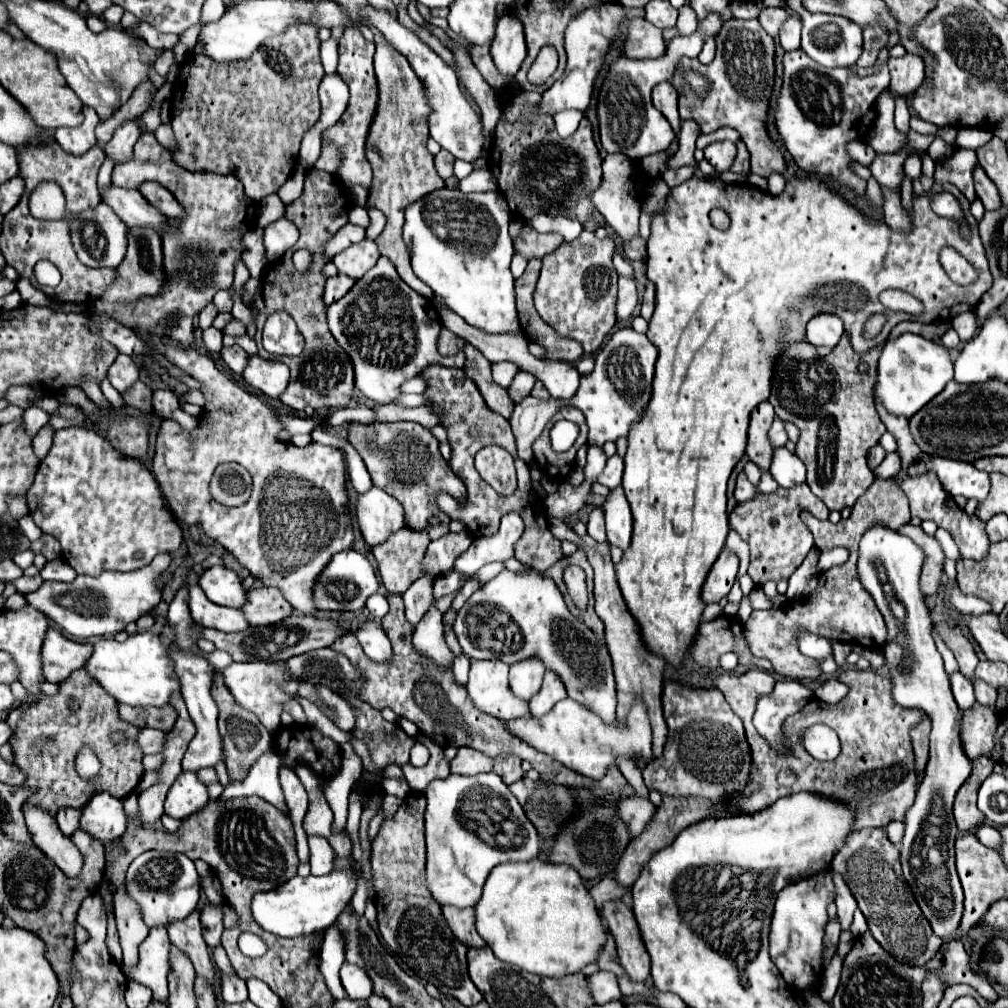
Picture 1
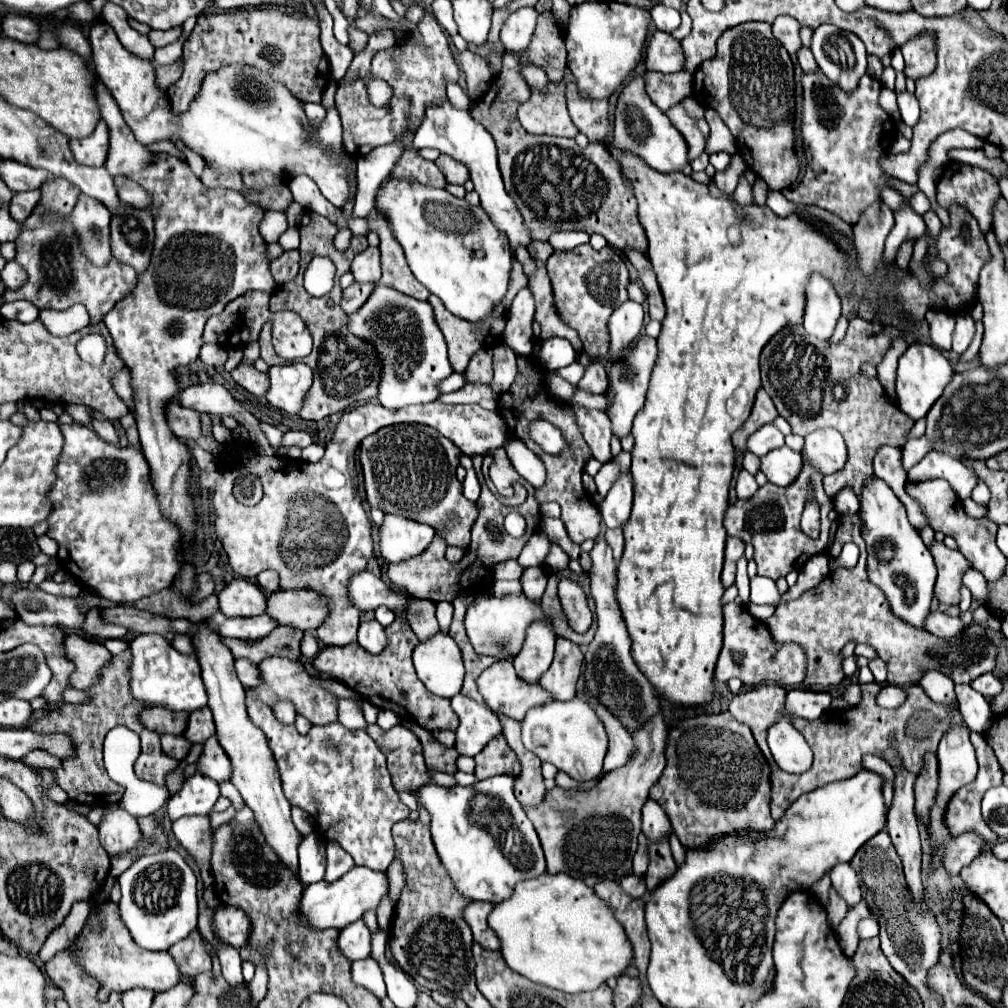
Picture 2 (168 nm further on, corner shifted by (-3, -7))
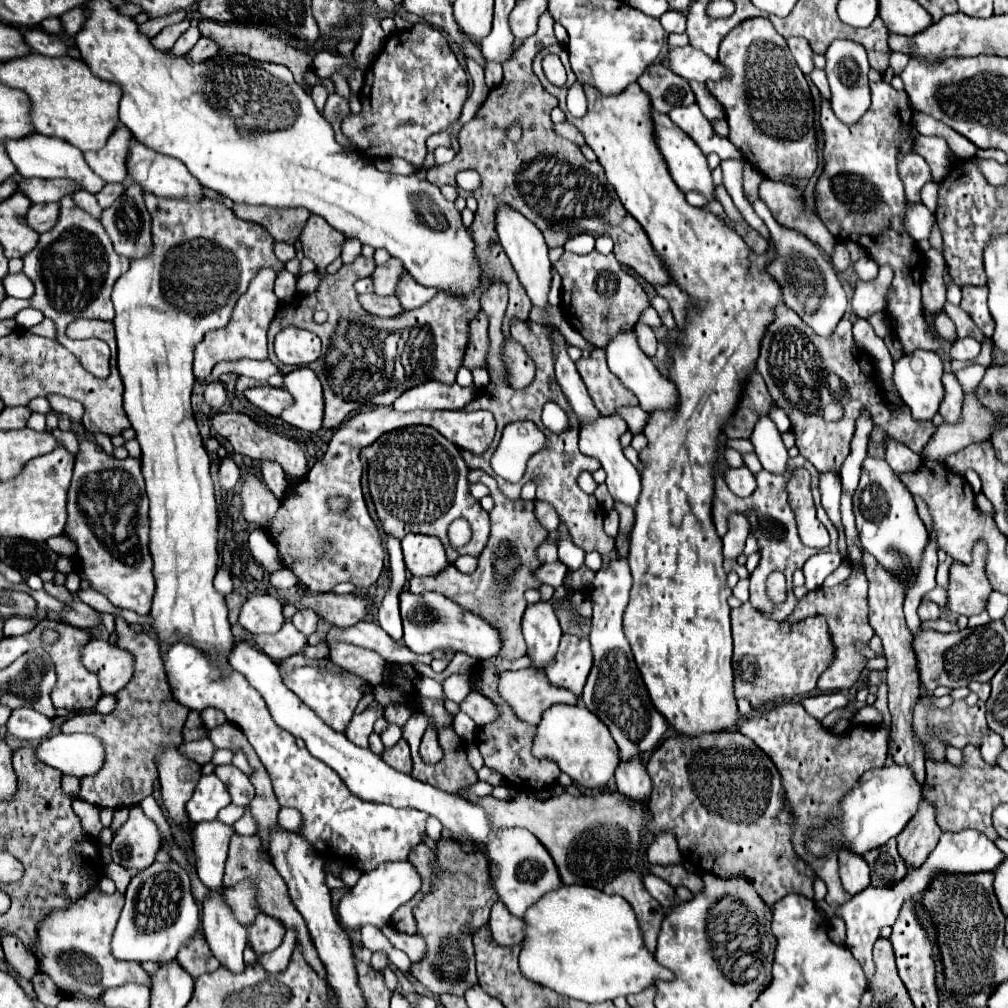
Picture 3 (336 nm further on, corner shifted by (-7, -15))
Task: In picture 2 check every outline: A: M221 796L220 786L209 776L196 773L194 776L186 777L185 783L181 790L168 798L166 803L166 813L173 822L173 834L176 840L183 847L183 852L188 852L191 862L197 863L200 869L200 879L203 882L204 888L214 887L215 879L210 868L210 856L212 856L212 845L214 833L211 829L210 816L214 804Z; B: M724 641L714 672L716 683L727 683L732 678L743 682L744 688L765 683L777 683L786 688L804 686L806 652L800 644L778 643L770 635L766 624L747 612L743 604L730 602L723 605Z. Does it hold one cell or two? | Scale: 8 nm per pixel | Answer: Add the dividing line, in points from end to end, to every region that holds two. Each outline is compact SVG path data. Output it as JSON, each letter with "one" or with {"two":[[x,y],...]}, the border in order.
{"A":{"two":[[208,815],[186,815],[173,821]]},"B":"one"}

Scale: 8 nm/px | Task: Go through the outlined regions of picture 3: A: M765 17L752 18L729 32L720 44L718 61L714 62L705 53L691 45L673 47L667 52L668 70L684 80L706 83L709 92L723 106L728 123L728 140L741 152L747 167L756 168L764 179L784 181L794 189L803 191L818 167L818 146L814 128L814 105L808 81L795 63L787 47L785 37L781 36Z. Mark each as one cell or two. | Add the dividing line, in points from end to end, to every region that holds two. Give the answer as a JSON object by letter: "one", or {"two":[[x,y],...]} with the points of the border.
{"A":{"two":[[718,60],[727,74],[720,79],[708,79],[705,82]]}}

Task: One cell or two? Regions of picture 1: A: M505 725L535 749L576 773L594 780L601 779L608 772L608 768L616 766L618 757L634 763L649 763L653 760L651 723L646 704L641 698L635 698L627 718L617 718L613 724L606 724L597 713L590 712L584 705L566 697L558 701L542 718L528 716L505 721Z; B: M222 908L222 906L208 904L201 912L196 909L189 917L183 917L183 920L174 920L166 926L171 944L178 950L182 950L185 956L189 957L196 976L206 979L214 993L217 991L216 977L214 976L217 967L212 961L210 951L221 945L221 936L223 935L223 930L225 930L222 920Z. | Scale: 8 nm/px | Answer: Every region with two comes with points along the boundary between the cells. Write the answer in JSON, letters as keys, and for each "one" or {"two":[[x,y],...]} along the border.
{"A":"one","B":{"two":[[201,912],[199,916],[200,932],[210,950]]}}

